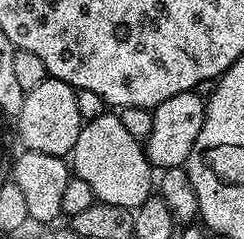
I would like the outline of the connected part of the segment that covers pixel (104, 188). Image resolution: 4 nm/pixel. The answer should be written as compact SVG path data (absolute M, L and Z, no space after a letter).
M104 112L97 116L97 120L84 122L81 128L81 136L77 136L77 144L73 144L69 155L69 165L74 177L85 180L89 183L89 188L93 188L96 199L105 204L117 204L121 208L134 210L141 204L145 204L147 198L153 194L153 167L147 158L147 151L144 143L129 133L129 128L125 128L122 117L115 112Z

